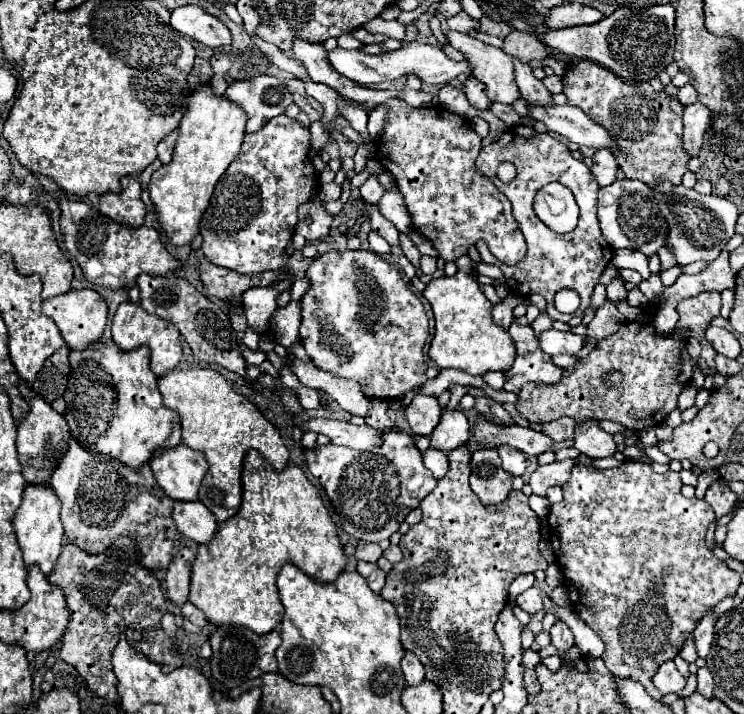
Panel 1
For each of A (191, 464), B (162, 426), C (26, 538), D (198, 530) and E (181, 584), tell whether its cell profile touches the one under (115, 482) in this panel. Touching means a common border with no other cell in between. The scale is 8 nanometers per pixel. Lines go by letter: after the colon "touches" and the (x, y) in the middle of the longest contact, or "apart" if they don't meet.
A: touches (159, 485)
B: touches (107, 455)
C: touches (59, 512)
D: touches (173, 518)
E: touches (168, 565)

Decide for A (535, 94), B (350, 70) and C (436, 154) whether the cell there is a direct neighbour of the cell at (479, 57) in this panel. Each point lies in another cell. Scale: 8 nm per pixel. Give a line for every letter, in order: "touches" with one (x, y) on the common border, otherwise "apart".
A: touches (514, 78)
B: touches (471, 65)
C: apart

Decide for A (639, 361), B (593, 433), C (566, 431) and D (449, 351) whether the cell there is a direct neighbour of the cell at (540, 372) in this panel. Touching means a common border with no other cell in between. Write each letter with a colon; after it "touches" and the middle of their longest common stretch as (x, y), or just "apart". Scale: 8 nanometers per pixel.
A: touches (542, 384)
B: apart
C: apart
D: touches (514, 350)

